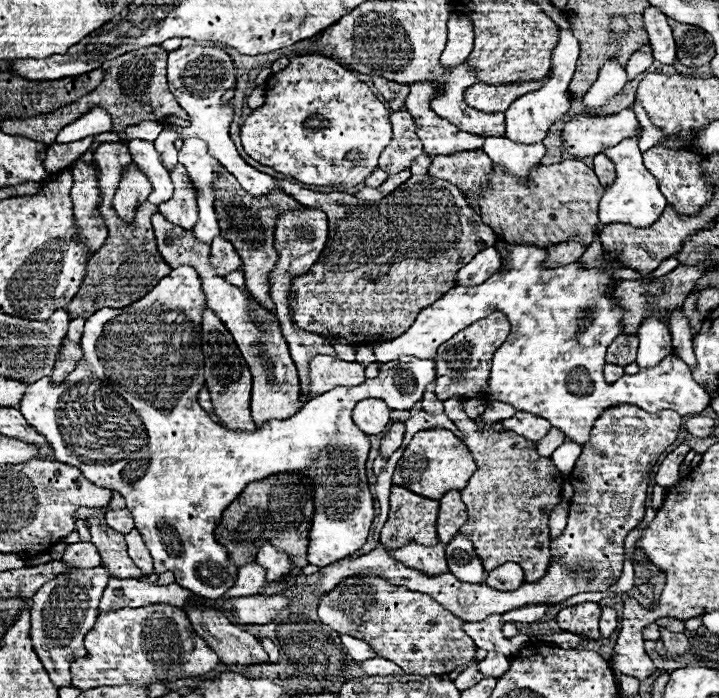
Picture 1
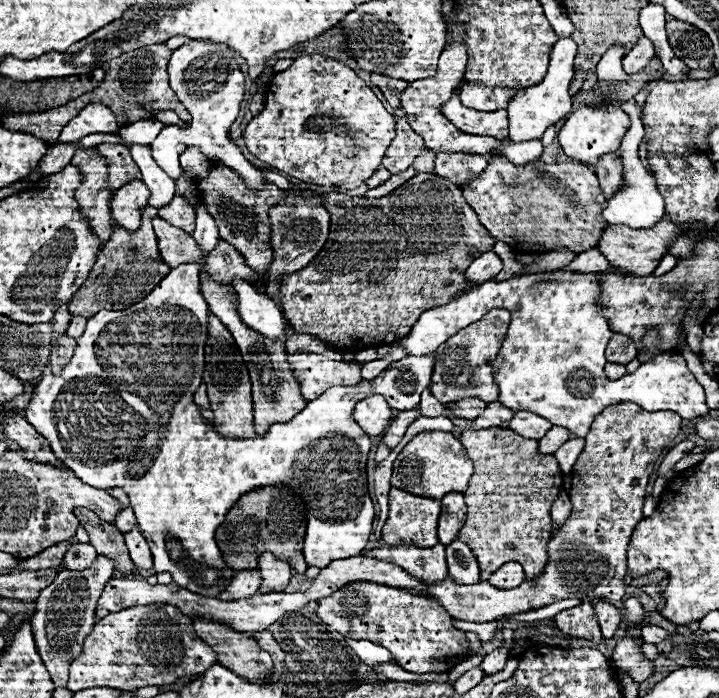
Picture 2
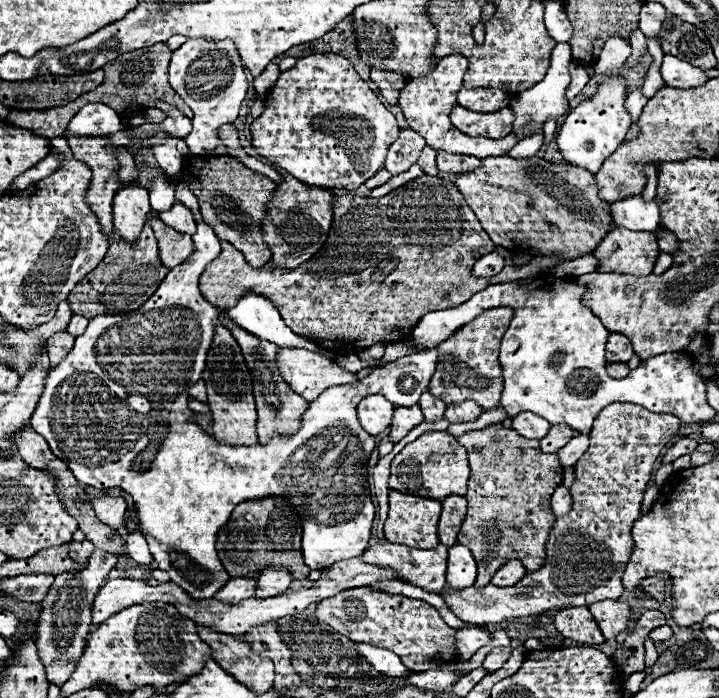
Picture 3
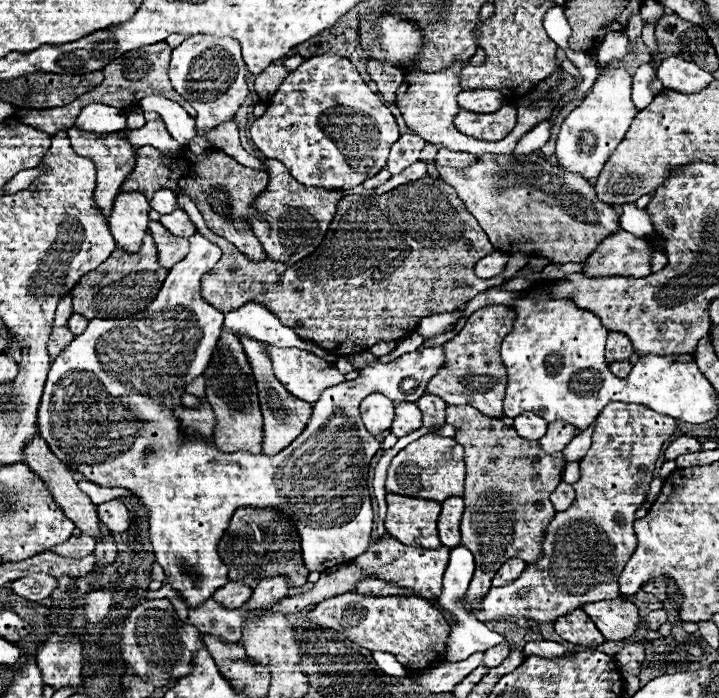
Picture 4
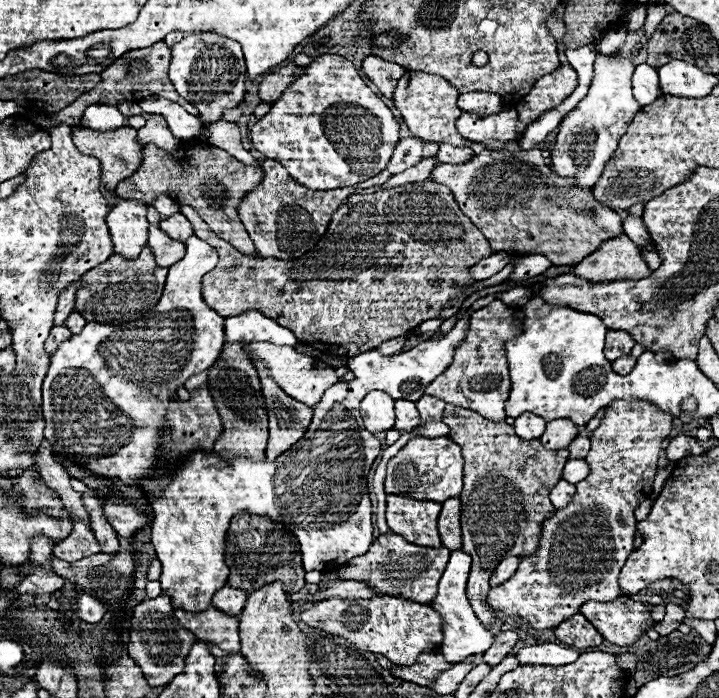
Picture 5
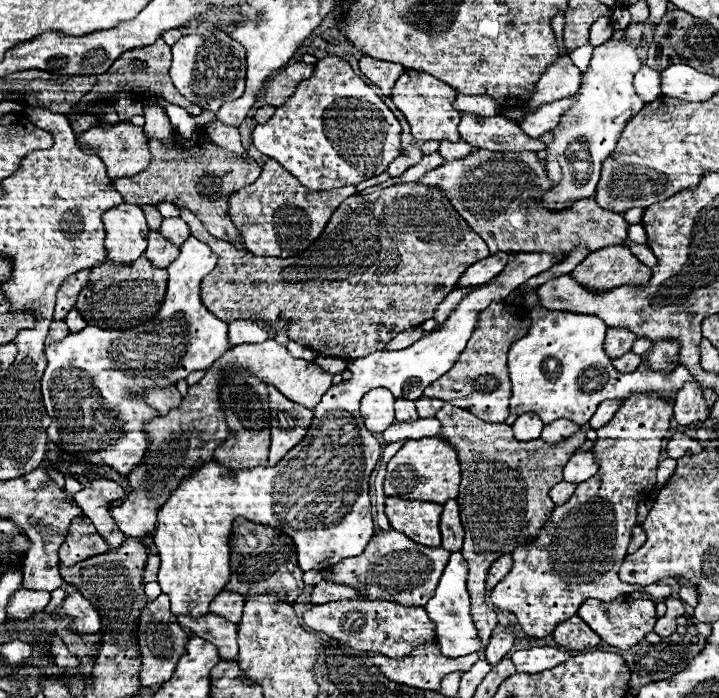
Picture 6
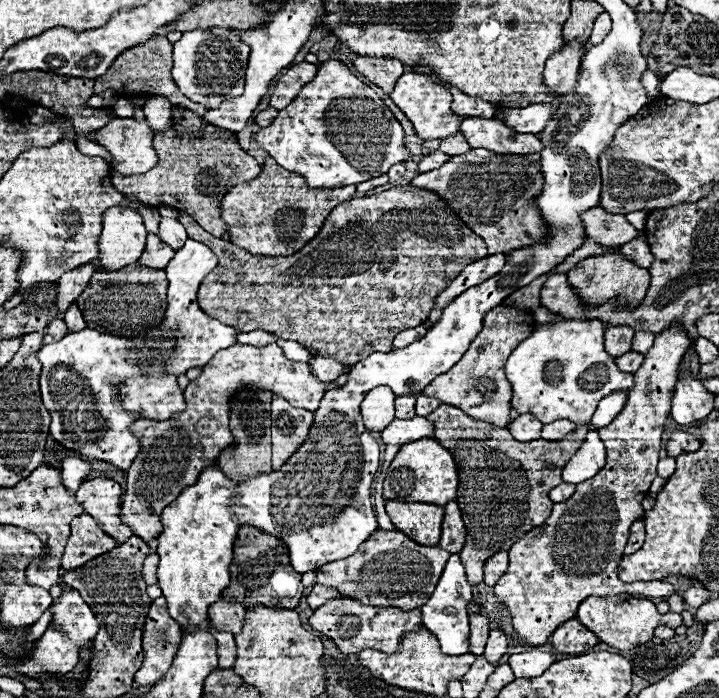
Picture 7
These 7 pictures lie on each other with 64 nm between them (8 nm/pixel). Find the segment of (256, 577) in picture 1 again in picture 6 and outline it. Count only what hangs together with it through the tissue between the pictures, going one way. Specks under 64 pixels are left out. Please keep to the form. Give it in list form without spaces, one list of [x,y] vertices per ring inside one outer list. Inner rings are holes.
[[[220,592],[220,594],[212,600],[212,604],[210,604],[210,614],[222,616],[222,618],[226,618],[228,622],[238,624],[240,618],[242,618],[242,608],[244,608],[244,598],[242,598],[240,594]]]

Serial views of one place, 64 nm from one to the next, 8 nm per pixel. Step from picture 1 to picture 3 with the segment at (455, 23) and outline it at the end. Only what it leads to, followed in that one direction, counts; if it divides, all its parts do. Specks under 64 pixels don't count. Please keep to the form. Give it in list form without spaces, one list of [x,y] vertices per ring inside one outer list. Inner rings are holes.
[[[452,54],[448,58],[444,58],[434,72],[430,72],[428,76],[422,78],[408,78],[406,86],[400,90],[400,98],[398,98],[398,106],[408,122],[408,126],[418,132],[428,146],[436,148],[436,150],[452,150],[452,152],[460,152],[460,154],[476,154],[476,158],[486,158],[486,156],[500,156],[506,154],[508,150],[512,150],[512,146],[516,146],[516,142],[520,142],[520,138],[516,138],[516,134],[508,134],[504,138],[492,140],[492,138],[482,138],[482,136],[466,136],[460,130],[456,130],[450,122],[450,112],[456,106],[456,94],[462,88],[462,76],[464,70],[468,68],[468,60],[460,54]]]

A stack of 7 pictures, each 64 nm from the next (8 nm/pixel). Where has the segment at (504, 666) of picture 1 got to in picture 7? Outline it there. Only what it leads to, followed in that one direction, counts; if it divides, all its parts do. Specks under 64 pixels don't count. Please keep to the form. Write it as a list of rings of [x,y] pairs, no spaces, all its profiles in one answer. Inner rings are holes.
[[[494,628],[494,630],[490,630],[484,658],[488,658],[488,662],[496,664],[500,660],[500,656],[506,654],[506,648],[508,648],[508,636],[500,628]]]

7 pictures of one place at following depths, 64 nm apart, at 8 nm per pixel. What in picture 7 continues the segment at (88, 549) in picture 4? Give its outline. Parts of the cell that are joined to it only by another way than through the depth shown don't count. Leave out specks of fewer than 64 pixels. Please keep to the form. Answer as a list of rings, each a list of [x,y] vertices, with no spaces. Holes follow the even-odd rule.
[[[80,514],[70,524],[70,538],[62,556],[62,570],[70,572],[86,564],[88,560],[110,552],[116,544],[112,536],[108,536],[92,516]]]

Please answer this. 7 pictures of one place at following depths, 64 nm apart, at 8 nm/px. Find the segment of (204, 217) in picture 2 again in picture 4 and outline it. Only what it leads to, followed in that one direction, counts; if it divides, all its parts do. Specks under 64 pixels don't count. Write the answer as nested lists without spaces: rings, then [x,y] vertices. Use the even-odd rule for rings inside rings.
[[[200,234],[188,238],[188,242],[188,256],[170,268],[160,294],[144,312],[126,320],[90,320],[88,328],[56,356],[38,408],[38,428],[50,450],[76,470],[80,478],[104,488],[106,484],[130,488],[134,496],[140,498],[148,508],[150,542],[156,562],[164,568],[166,584],[184,598],[188,608],[196,608],[228,582],[228,568],[218,556],[218,542],[238,508],[276,508],[286,516],[302,514],[302,522],[296,524],[296,529],[301,538],[303,562],[308,570],[324,572],[332,566],[350,562],[368,550],[374,510],[366,478],[368,466],[382,446],[372,434],[368,434],[368,430],[364,430],[358,406],[364,396],[376,390],[398,402],[420,400],[430,378],[438,374],[440,366],[444,366],[444,346],[420,346],[388,364],[378,362],[378,358],[368,352],[352,356],[350,362],[356,366],[360,376],[352,382],[342,382],[324,390],[312,408],[312,418],[306,430],[276,456],[248,452],[222,454],[212,442],[198,436],[182,440],[172,408],[180,404],[184,386],[208,368],[224,322],[224,314],[200,296],[200,276],[216,266],[222,252]]]

